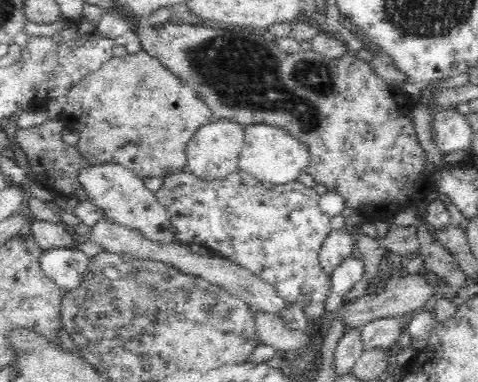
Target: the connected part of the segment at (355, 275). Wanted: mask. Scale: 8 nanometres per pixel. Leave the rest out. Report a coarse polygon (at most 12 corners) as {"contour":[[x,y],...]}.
{"contour":[[352,254],[331,272],[328,311],[337,312],[343,297],[363,277],[363,260]]}

